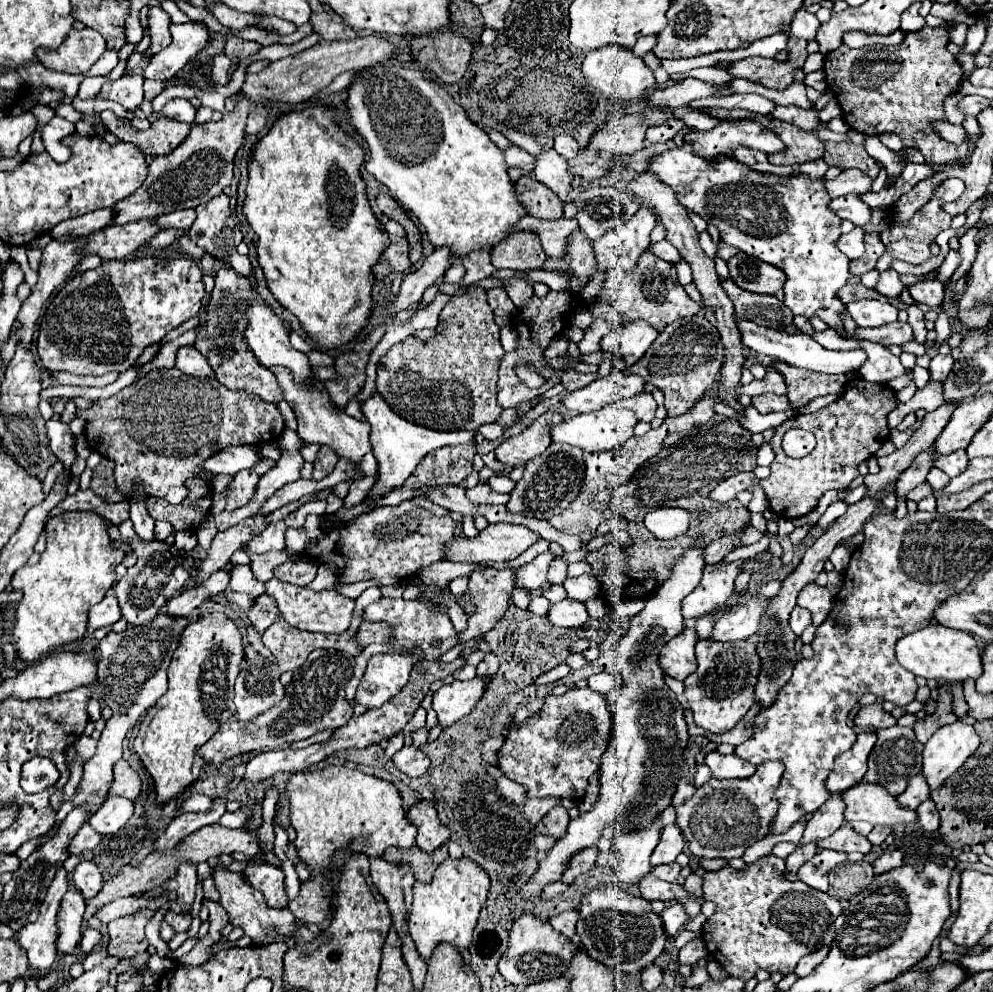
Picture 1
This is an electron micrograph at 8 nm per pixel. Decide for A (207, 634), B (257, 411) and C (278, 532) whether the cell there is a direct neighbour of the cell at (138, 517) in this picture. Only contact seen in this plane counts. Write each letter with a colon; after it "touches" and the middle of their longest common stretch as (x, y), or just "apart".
A: apart
B: touches (137, 492)
C: apart

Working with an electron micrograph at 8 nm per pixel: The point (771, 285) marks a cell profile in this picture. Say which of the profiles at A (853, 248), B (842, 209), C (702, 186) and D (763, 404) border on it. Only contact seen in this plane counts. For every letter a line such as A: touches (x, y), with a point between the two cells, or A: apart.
A: apart
B: apart
C: touches (768, 263)
D: apart

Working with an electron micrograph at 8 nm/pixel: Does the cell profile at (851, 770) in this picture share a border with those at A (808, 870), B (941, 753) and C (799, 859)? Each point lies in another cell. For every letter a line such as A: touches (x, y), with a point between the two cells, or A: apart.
A: apart
B: apart
C: apart

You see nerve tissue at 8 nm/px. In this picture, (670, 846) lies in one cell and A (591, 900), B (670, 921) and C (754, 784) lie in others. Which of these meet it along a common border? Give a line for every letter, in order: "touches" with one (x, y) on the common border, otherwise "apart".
A: apart
B: apart
C: touches (681, 833)

